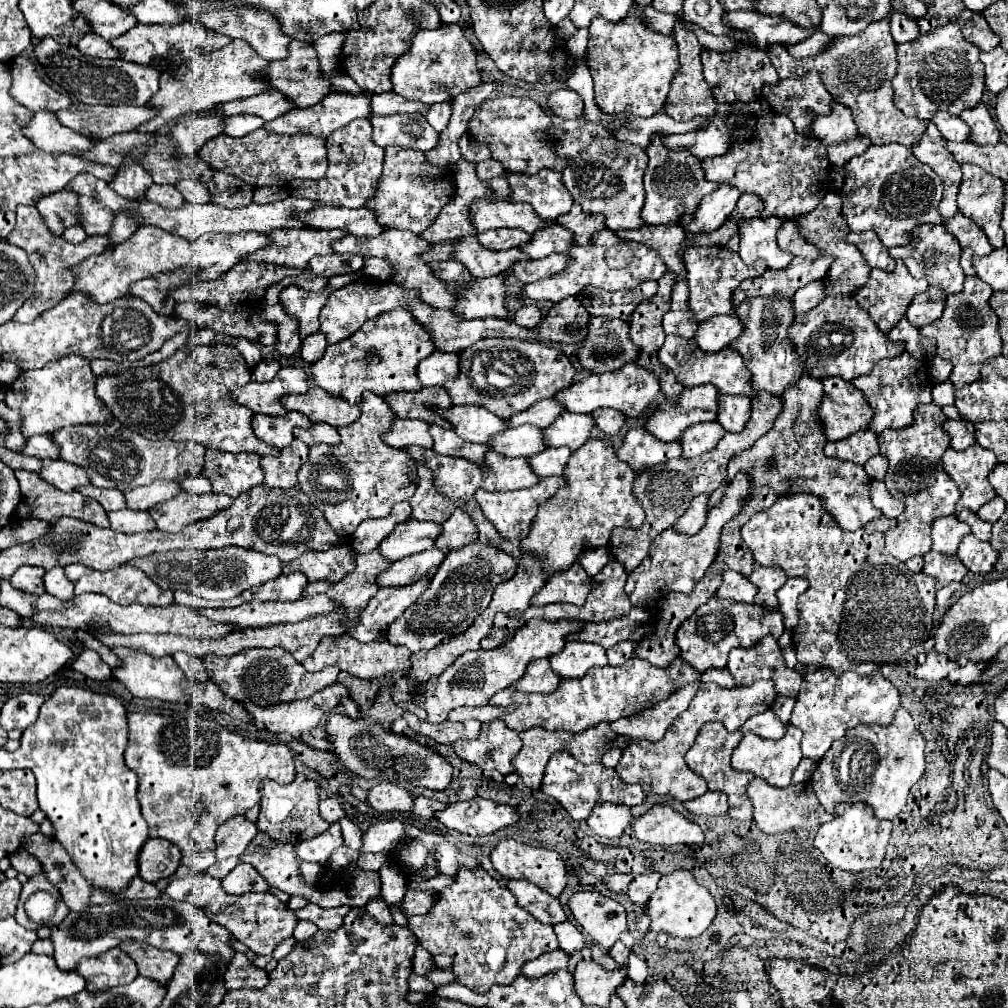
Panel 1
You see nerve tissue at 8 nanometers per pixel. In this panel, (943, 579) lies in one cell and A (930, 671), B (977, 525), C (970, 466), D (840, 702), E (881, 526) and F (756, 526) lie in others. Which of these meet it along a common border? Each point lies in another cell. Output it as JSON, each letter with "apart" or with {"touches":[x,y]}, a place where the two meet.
{"A":"apart","B":"apart","C":"apart","D":"apart","E":"apart","F":{"touches":[930,577]}}

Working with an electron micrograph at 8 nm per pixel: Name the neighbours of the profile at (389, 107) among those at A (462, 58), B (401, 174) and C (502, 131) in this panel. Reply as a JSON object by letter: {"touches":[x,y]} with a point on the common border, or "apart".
{"A":{"touches":[410,99]},"B":"apart","C":"apart"}

